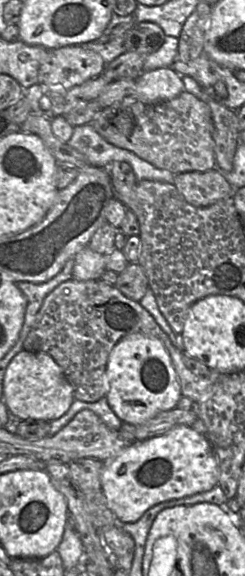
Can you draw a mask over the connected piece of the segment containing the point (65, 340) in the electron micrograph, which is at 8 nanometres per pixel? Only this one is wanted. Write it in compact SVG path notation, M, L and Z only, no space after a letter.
M70 279L58 285L45 297L23 343L23 349L50 355L71 385L74 399L92 403L106 396L105 370L112 348L130 334L143 334L163 343L180 381L182 395L196 402L211 390L213 382L207 376L195 374L186 367L182 352L140 302L129 299L115 285L102 280Z

